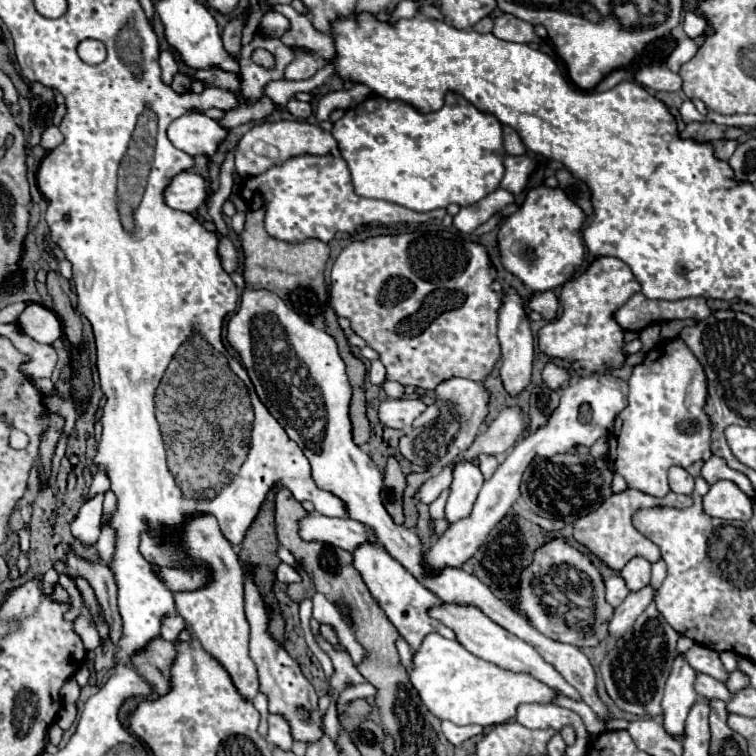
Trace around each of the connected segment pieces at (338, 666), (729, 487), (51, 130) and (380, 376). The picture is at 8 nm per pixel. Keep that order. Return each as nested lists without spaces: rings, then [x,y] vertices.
[[[312,619],[310,621],[310,627],[312,627],[312,633],[318,637],[318,645],[330,655],[332,663],[334,663],[334,677],[332,677],[332,689],[334,689],[334,695],[326,695],[319,699],[319,709],[325,714],[328,709],[328,703],[330,699],[336,699],[338,693],[342,693],[350,683],[366,683],[366,677],[362,677],[362,673],[356,669],[356,665],[352,663],[350,655],[346,651],[336,651],[328,641],[324,641],[320,635],[318,635],[318,621]]]
[[[718,481],[704,495],[704,511],[720,519],[750,521],[752,499],[732,481]]]
[[[48,127],[44,133],[42,133],[42,139],[40,139],[40,145],[46,149],[46,151],[52,151],[54,147],[58,147],[60,143],[64,141],[64,135],[60,133],[58,127]]]
[[[372,361],[372,367],[370,367],[370,373],[368,373],[370,381],[376,383],[376,385],[382,385],[384,379],[386,379],[386,369],[380,361]]]

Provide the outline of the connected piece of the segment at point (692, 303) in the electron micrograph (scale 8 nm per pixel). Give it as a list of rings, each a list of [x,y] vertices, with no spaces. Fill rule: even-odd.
[[[636,293],[620,307],[614,317],[626,331],[640,331],[650,323],[662,323],[672,319],[696,319],[702,321],[710,315],[704,297],[690,297],[682,301],[652,301],[642,293]]]

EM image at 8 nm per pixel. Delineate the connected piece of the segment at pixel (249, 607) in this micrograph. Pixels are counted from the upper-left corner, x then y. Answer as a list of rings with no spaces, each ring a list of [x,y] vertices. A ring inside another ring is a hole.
[[[244,577],[244,603],[246,603],[246,619],[250,623],[250,657],[256,663],[260,677],[260,691],[268,695],[270,713],[280,713],[288,719],[292,727],[292,737],[298,741],[312,743],[322,737],[322,715],[318,721],[318,697],[312,683],[302,675],[298,663],[288,655],[288,651],[270,635],[268,609],[258,593],[258,587],[250,577]]]

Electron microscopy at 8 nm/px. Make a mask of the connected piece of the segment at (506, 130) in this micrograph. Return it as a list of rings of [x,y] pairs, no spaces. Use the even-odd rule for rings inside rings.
[[[504,125],[502,133],[504,133],[504,149],[508,155],[524,155],[526,153],[526,147],[522,145],[522,139],[518,137],[518,133],[514,129]]]

